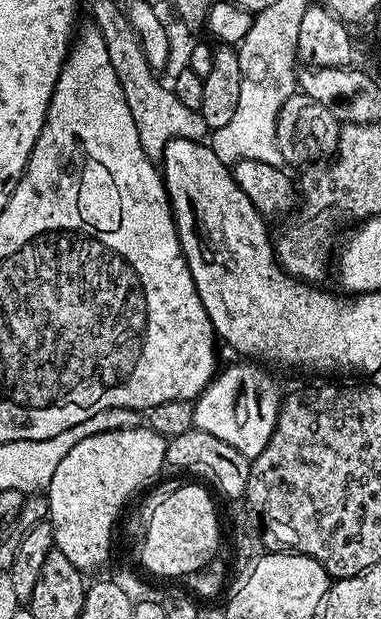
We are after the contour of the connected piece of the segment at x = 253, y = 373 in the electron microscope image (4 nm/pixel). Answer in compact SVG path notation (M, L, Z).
M240 360L237 366L225 370L223 367L194 402L195 429L218 436L218 440L238 448L249 460L257 458L270 442L282 401L279 384L259 369L263 370L248 360Z

